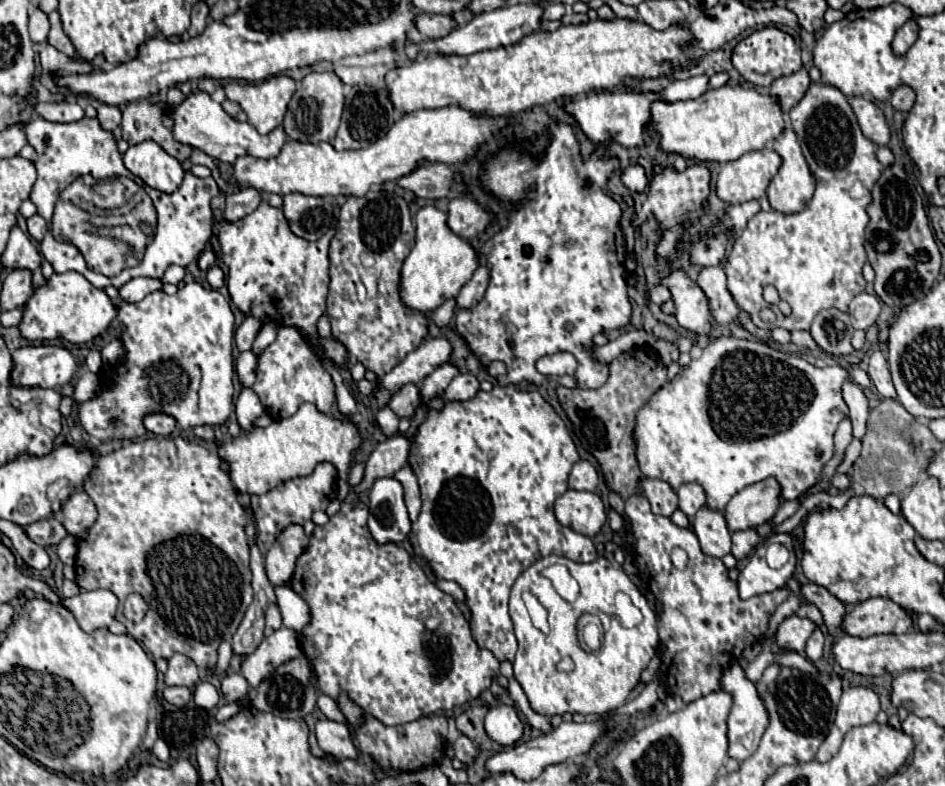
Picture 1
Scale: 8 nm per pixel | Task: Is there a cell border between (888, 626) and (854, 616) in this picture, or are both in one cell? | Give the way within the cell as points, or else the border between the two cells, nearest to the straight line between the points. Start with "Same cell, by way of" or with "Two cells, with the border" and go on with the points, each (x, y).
Same cell, by way of (861, 626)

